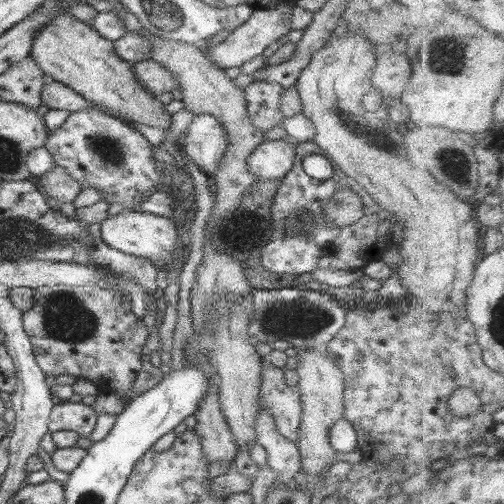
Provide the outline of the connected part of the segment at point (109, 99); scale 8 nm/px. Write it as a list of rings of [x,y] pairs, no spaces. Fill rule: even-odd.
[[[68,11],[49,20],[36,35],[30,56],[38,66],[55,81],[70,87],[82,98],[106,112],[117,112],[125,122],[138,122],[170,130],[171,114],[157,97],[147,91],[137,79],[133,64],[122,60],[115,51],[114,43],[100,36],[94,28],[70,16]]]

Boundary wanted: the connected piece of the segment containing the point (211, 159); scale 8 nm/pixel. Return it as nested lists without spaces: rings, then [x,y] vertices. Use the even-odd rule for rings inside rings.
[[[210,114],[196,115],[180,142],[187,160],[209,175],[218,170],[228,145],[230,138],[225,127]]]

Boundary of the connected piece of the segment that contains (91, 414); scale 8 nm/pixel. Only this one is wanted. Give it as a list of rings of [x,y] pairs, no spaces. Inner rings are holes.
[[[62,401],[54,404],[49,416],[49,431],[67,430],[89,437],[96,426],[97,412],[82,402]]]

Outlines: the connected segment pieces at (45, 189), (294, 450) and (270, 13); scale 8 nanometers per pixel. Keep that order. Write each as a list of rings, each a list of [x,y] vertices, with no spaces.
[[[58,165],[39,177],[39,182],[44,196],[58,201],[58,204],[74,203],[78,193],[83,190],[82,185]]]
[[[259,405],[259,413],[255,422],[257,443],[267,452],[268,466],[276,474],[275,485],[291,486],[294,477],[302,472],[301,454],[296,442],[283,438],[275,428],[273,418]]]
[[[278,2],[272,7],[254,10],[250,18],[236,30],[232,31],[226,40],[210,49],[206,49],[210,54],[207,56],[217,67],[223,70],[227,68],[240,68],[244,62],[260,56],[272,42],[278,41],[282,36],[286,36],[291,28],[291,16],[294,3]]]

